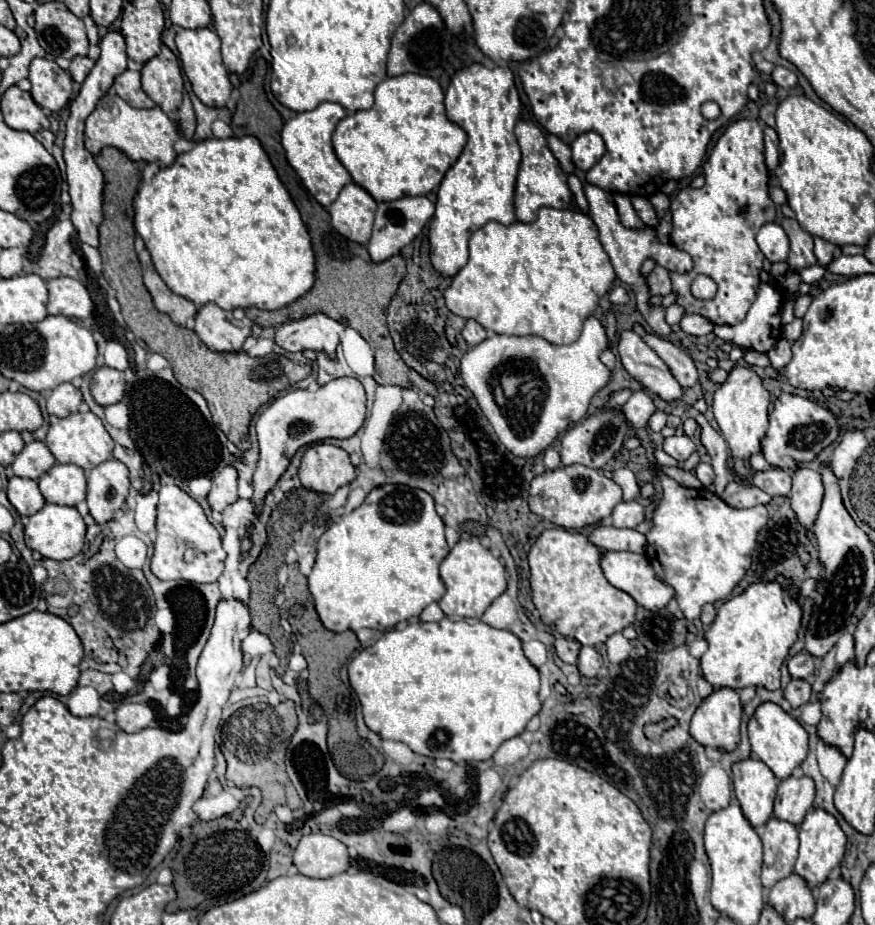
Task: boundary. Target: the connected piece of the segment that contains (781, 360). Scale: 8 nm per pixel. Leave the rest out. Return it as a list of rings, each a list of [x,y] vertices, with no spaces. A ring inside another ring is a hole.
[[[783,336],[783,338],[779,338],[779,342],[767,352],[773,368],[783,368],[783,366],[791,360],[791,346],[793,346],[793,342],[789,342],[789,340]]]

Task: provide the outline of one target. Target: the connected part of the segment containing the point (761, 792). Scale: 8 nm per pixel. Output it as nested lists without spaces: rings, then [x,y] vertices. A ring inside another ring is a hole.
[[[749,756],[747,760],[735,762],[733,770],[733,790],[745,818],[753,824],[765,824],[773,814],[773,800],[777,794],[777,776],[771,768]]]

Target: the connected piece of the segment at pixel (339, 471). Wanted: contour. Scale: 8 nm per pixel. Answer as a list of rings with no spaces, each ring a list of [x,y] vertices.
[[[315,444],[305,452],[297,476],[309,490],[335,494],[337,488],[351,484],[357,478],[357,470],[343,448],[331,444]]]

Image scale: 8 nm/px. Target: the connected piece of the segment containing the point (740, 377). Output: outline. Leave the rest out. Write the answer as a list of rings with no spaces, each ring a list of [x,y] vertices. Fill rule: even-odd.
[[[735,366],[729,372],[727,380],[715,392],[715,398],[713,398],[715,420],[717,420],[721,432],[723,432],[725,440],[727,440],[731,456],[735,460],[737,478],[733,478],[733,480],[747,482],[749,476],[753,474],[753,470],[749,470],[747,458],[761,450],[759,440],[765,436],[767,426],[769,426],[769,422],[767,422],[769,404],[771,404],[771,394],[763,386],[763,380],[757,376],[757,372],[753,368],[747,368],[747,366]],[[741,476],[745,476],[745,478],[741,478]]]

